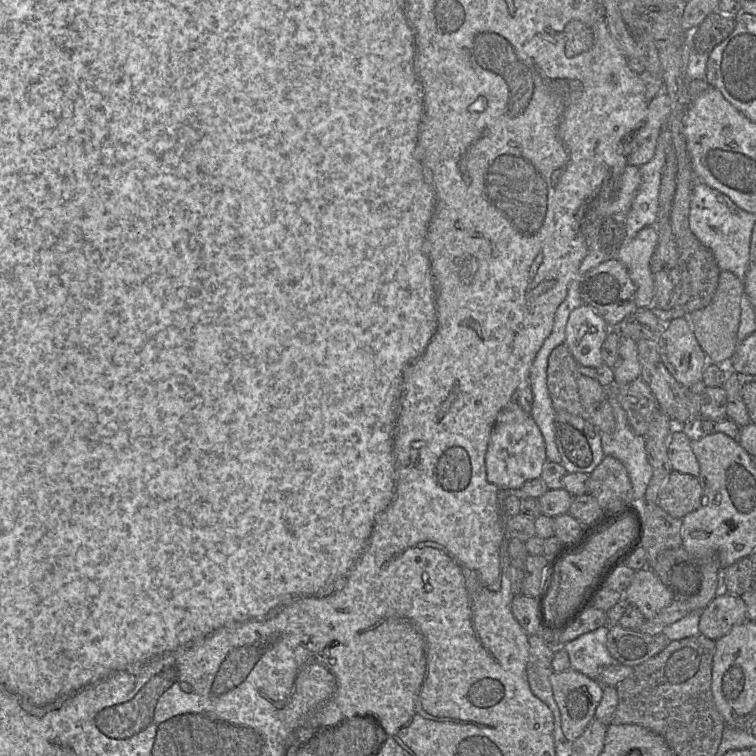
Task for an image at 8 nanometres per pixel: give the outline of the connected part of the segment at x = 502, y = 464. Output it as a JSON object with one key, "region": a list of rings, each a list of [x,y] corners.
{"region":[[[511,401],[499,412],[485,456],[487,481],[501,490],[520,490],[527,481],[540,478],[546,462],[545,443],[532,416]]]}

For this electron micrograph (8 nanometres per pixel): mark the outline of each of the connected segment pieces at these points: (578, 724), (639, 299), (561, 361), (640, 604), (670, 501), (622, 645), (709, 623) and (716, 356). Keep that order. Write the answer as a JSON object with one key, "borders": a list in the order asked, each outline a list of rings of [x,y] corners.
{"borders":[[[[570,668],[550,675],[554,699],[559,707],[564,736],[575,741],[595,716],[604,686]]],[[[646,226],[628,239],[618,252],[620,260],[636,286],[635,304],[638,309],[648,309],[654,303],[655,283],[650,267],[651,257],[658,243],[655,226]]],[[[565,344],[554,348],[547,364],[547,388],[554,410],[586,417],[579,391],[579,365]]],[[[649,567],[635,572],[624,598],[630,605],[635,605],[646,620],[652,619],[674,601],[671,592]]],[[[672,471],[664,483],[657,504],[670,516],[682,519],[702,503],[702,486],[698,477]]],[[[616,624],[609,626],[606,647],[618,662],[636,667],[660,653],[670,642],[662,633],[649,635]]],[[[720,591],[701,611],[699,632],[716,641],[746,620],[747,607],[742,598]]],[[[721,271],[718,287],[711,303],[687,315],[694,335],[710,363],[727,365],[736,351],[739,344],[737,333],[741,317],[741,300],[744,294],[744,282],[732,272]]]]}

